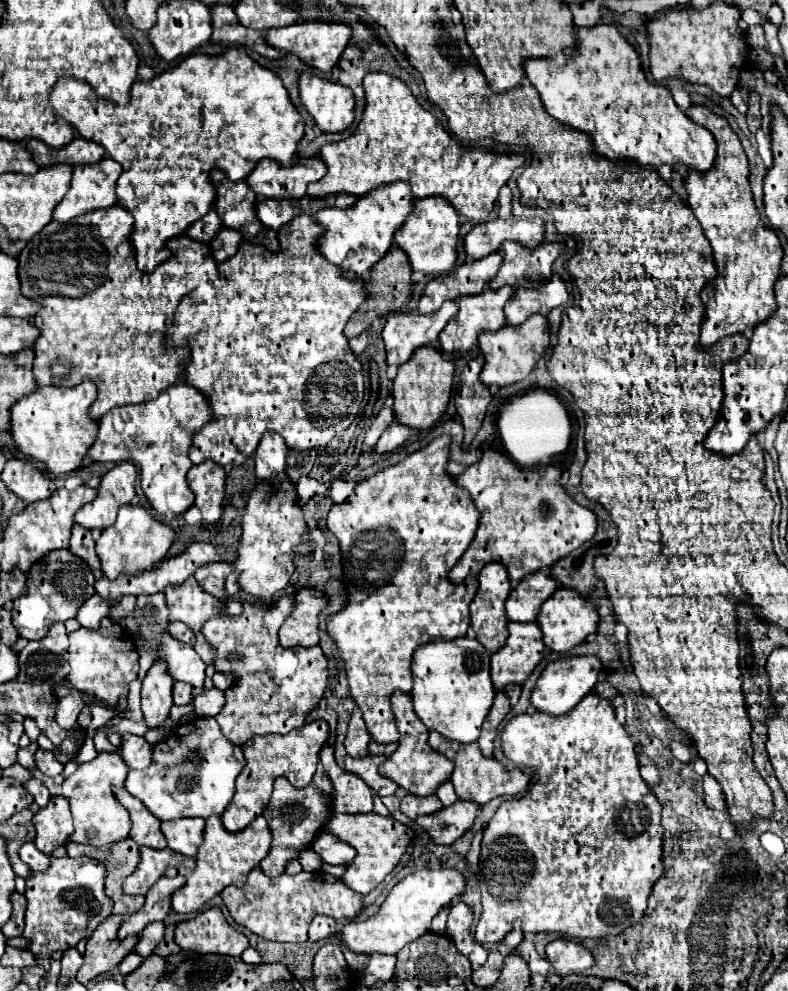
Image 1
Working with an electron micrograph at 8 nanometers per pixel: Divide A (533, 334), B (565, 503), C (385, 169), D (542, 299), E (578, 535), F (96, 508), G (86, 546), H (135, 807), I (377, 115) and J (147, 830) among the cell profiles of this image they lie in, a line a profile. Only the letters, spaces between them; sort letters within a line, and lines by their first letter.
A
B E
C I
D
F
G
H J

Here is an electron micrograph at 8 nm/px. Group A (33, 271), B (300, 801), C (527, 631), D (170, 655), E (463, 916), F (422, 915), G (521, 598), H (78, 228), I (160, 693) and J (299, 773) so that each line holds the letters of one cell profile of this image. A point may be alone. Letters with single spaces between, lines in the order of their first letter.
A H
B
C
D
E
F
G
I
J

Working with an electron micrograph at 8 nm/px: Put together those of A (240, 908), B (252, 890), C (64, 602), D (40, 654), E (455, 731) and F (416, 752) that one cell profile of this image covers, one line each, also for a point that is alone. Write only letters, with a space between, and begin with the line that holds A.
A B
C
D
E
F

